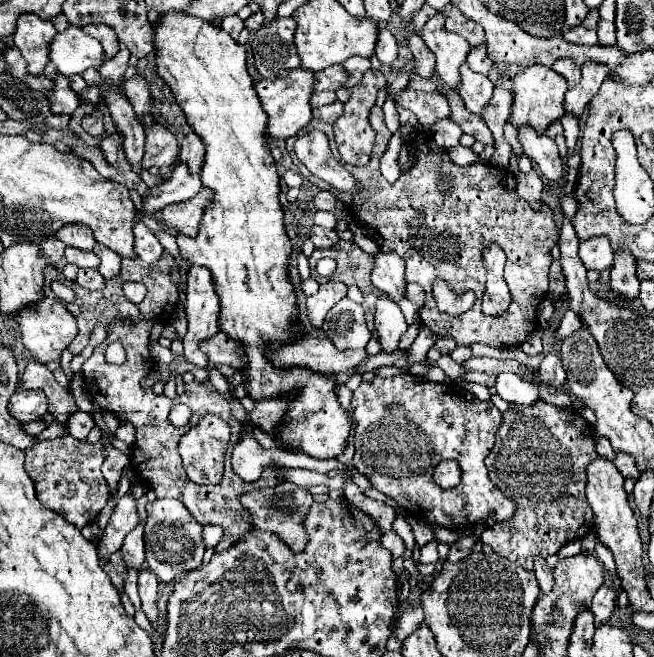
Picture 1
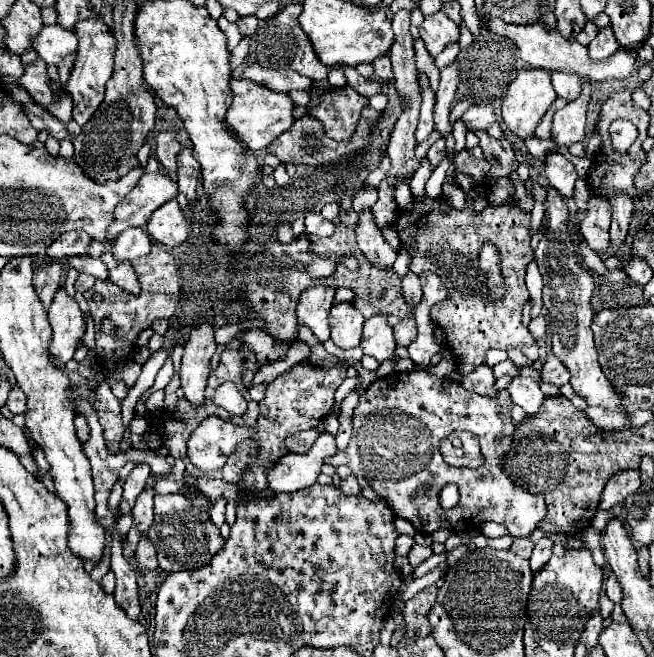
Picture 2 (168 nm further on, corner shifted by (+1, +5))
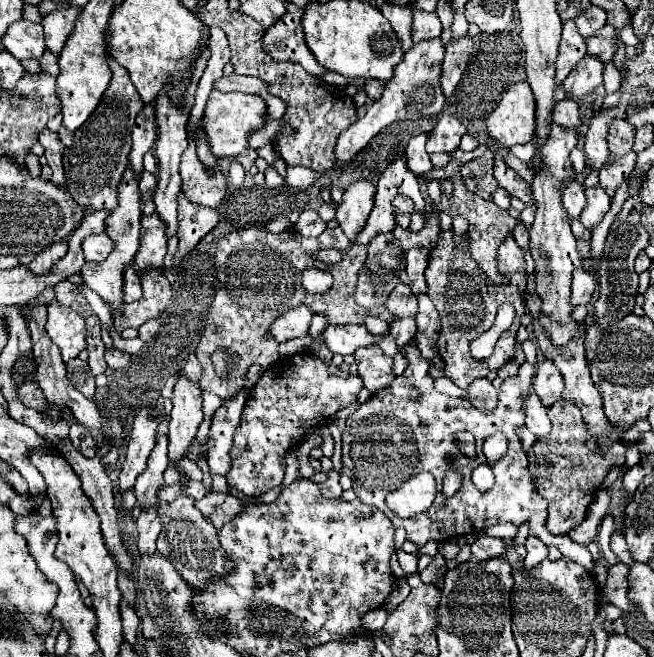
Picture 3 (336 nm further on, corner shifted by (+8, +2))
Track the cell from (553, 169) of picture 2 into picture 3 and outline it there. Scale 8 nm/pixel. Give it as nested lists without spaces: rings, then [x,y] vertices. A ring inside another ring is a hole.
[[[577,181],[569,183],[569,187],[565,187],[565,191],[563,191],[563,207],[567,211],[567,217],[579,219],[585,205],[587,205],[587,199],[585,199],[583,187]]]

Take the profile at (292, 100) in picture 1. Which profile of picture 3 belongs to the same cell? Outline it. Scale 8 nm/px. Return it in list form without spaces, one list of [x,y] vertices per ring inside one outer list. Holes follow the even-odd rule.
[[[213,89],[207,99],[205,111],[203,111],[203,119],[201,119],[201,127],[205,129],[205,139],[213,155],[215,157],[237,157],[239,153],[249,149],[247,137],[249,133],[253,133],[257,127],[265,123],[263,115],[265,115],[265,103],[261,97],[245,95],[245,93],[221,93]]]

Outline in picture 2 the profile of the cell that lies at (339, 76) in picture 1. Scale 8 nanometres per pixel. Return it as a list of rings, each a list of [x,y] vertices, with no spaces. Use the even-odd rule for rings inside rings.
[[[252,64],[242,74],[248,80],[254,80],[258,84],[264,84],[268,88],[274,88],[276,92],[292,92],[292,90],[310,90],[314,80],[308,76],[302,76],[292,70],[264,70],[258,64]]]

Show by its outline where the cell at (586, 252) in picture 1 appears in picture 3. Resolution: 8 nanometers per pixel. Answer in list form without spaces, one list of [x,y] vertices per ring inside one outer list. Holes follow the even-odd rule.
[[[599,185],[595,187],[589,187],[585,189],[585,195],[587,195],[587,207],[585,211],[581,213],[581,223],[589,229],[591,225],[599,223],[603,219],[603,215],[609,211],[611,207],[611,197],[607,195],[607,191]]]

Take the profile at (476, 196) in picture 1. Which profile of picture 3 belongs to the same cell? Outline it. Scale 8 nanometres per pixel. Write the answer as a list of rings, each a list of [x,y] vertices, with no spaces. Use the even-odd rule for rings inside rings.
[[[443,231],[439,241],[437,241],[437,247],[431,251],[431,257],[429,257],[427,295],[435,303],[439,317],[441,317],[437,351],[445,363],[445,375],[461,389],[467,389],[473,379],[487,377],[491,371],[501,369],[507,361],[513,359],[513,353],[515,353],[515,331],[519,327],[519,319],[525,315],[523,291],[525,291],[527,275],[525,275],[523,251],[519,249],[519,245],[515,243],[513,237],[505,239],[505,243],[501,243],[501,251],[497,253],[497,261],[499,261],[503,275],[513,279],[509,283],[509,287],[485,287],[485,275],[481,275],[481,271],[477,271],[477,263],[473,263],[473,259],[469,259],[467,235],[463,237],[463,243],[461,243],[461,249],[457,251],[457,255],[453,255],[453,233]],[[503,303],[511,303],[515,307],[513,327],[511,327],[511,331],[501,333],[497,347],[495,347],[495,353],[489,359],[475,361],[469,355],[469,343],[493,327],[497,309]]]

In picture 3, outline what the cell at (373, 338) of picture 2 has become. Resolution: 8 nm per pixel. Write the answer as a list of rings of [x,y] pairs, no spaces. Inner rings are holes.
[[[379,347],[357,349],[355,363],[357,363],[357,375],[363,379],[363,387],[373,395],[387,389],[389,383],[395,379],[393,359],[381,355]]]

